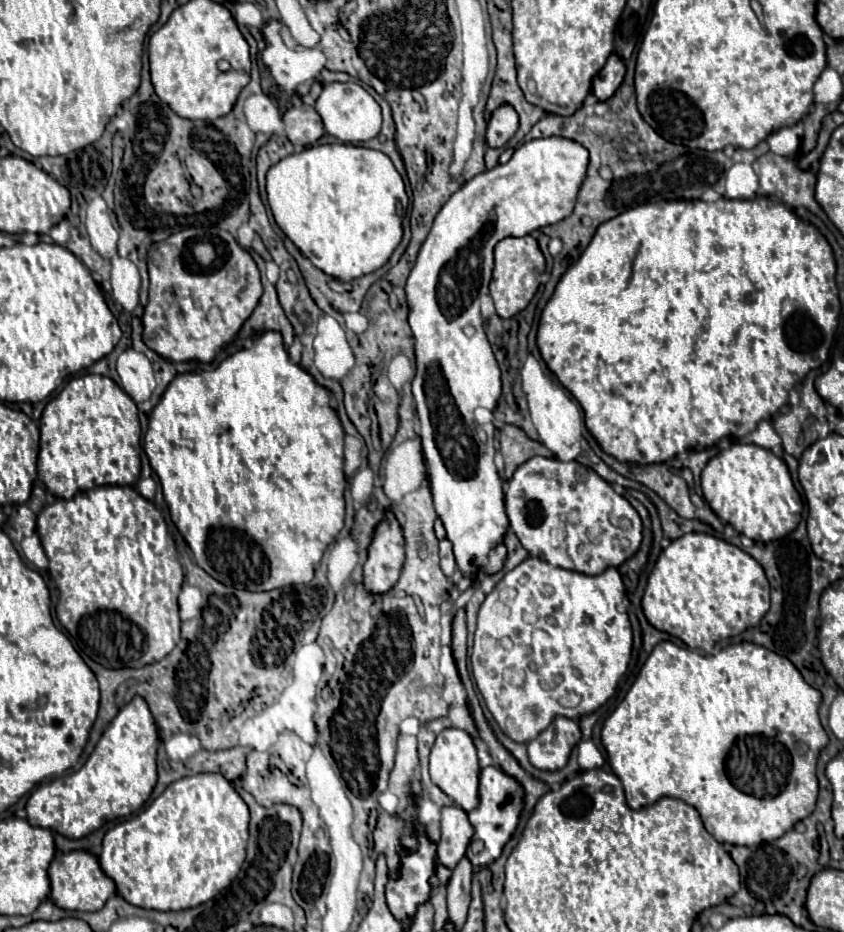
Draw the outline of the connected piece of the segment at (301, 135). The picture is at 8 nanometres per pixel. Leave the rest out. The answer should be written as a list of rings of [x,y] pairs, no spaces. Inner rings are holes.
[[[310,105],[290,107],[284,113],[284,127],[286,127],[286,137],[296,147],[308,147],[324,135],[322,119]]]

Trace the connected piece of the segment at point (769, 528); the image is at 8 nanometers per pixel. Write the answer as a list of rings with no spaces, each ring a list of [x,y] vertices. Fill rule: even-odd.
[[[734,443],[708,461],[702,471],[704,499],[712,511],[738,533],[764,543],[782,539],[800,523],[802,497],[796,491],[786,463],[758,445]]]

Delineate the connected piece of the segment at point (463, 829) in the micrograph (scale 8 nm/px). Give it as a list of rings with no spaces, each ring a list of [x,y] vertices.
[[[444,807],[442,809],[442,839],[436,847],[436,861],[448,869],[454,869],[456,863],[466,855],[466,847],[474,835],[468,815],[462,809]]]

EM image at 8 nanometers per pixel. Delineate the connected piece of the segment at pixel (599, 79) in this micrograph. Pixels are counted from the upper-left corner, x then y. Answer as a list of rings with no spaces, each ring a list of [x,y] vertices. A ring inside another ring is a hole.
[[[610,55],[604,69],[594,77],[594,95],[604,101],[614,95],[614,91],[620,87],[626,73],[624,59],[618,59],[618,55]]]

